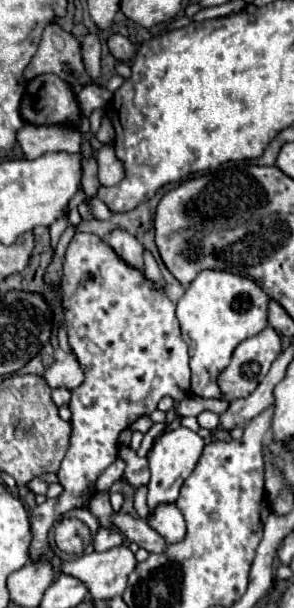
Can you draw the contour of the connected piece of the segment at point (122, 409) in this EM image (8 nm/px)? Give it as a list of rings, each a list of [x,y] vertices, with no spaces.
[[[77,232],[71,238],[63,260],[63,302],[65,302],[65,326],[69,334],[69,344],[85,372],[85,382],[71,392],[71,402],[69,402],[69,408],[73,412],[71,446],[57,472],[65,492],[55,500],[47,500],[45,504],[35,506],[29,516],[31,562],[43,560],[49,554],[47,534],[61,514],[65,514],[71,508],[87,508],[91,500],[87,488],[107,466],[111,466],[117,460],[117,450],[119,450],[117,438],[121,430],[129,428],[129,424],[135,422],[139,416],[149,416],[157,408],[157,402],[163,396],[171,396],[173,400],[179,402],[191,394],[191,370],[187,358],[187,344],[183,342],[179,332],[179,322],[175,318],[175,304],[167,298],[165,290],[153,290],[151,282],[141,272],[135,272],[135,268],[127,268],[127,264],[123,264],[119,256],[115,256],[115,252],[111,252],[111,248],[103,240],[99,240],[99,236]]]

